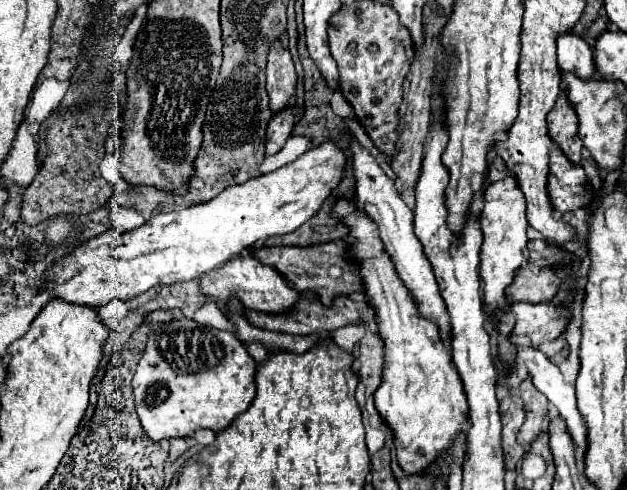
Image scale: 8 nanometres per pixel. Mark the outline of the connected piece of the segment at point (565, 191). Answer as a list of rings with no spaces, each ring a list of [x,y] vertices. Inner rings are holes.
[[[555,145],[549,151],[547,193],[553,209],[559,213],[585,207],[593,199],[589,177],[585,175],[583,167],[565,159],[565,155]]]

